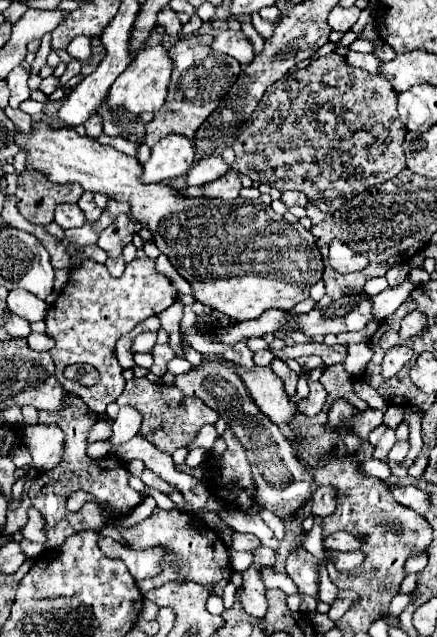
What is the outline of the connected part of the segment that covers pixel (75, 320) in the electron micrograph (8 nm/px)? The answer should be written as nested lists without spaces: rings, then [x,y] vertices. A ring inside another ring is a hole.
[[[148,256],[136,258],[134,262],[126,264],[126,270],[120,278],[110,276],[104,264],[98,264],[94,260],[86,260],[80,268],[72,270],[66,288],[56,298],[56,302],[48,308],[46,314],[46,334],[54,338],[56,346],[50,350],[50,356],[56,364],[56,378],[58,382],[68,390],[78,394],[86,406],[102,414],[110,402],[116,402],[116,398],[124,390],[124,378],[122,368],[114,356],[116,340],[122,334],[128,334],[138,322],[158,316],[168,306],[172,306],[178,298],[176,288],[172,282],[160,274],[154,266],[154,260]],[[70,364],[90,364],[98,370],[100,380],[94,386],[82,386],[78,382],[64,378],[64,368]]]

